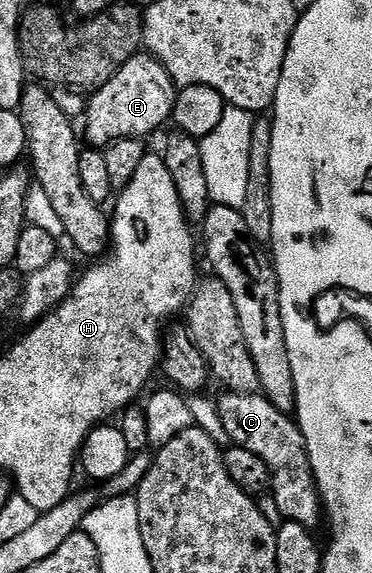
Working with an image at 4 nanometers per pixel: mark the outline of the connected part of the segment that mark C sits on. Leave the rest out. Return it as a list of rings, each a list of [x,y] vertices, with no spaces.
[[[231,391],[222,393],[220,397],[217,396],[216,402],[220,420],[228,431],[230,443],[235,447],[252,449],[252,453],[256,453],[256,457],[263,458],[264,465],[268,465],[270,470],[270,491],[273,499],[276,501],[276,505],[280,509],[283,520],[299,523],[311,529],[317,528],[318,518],[320,520],[323,518],[324,508],[322,499],[318,496],[318,486],[312,473],[306,442],[297,422],[287,412],[276,409],[276,405],[269,403],[265,395],[261,393],[249,395],[248,393]]]

